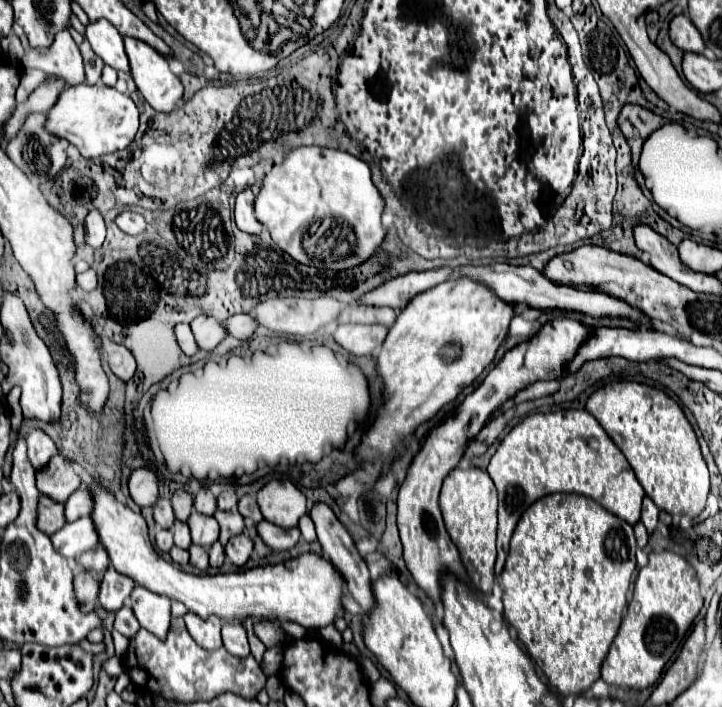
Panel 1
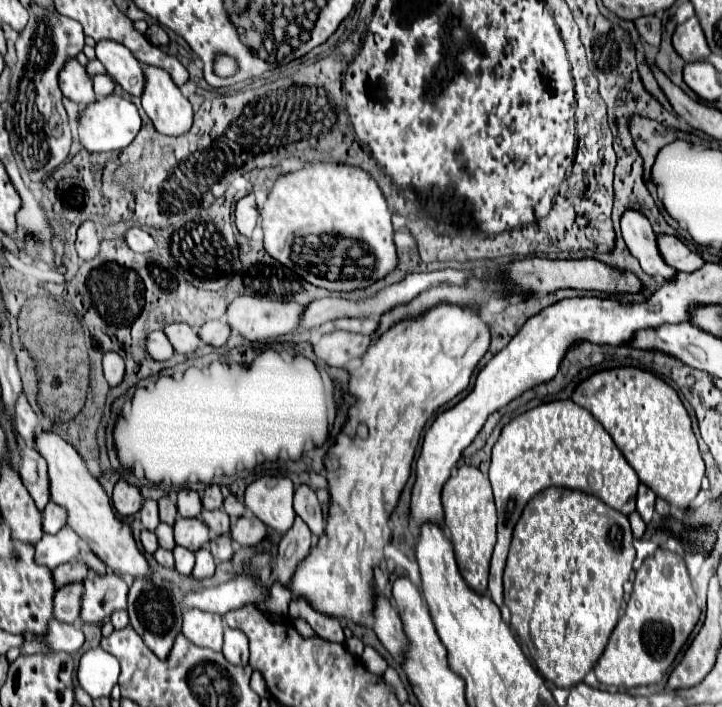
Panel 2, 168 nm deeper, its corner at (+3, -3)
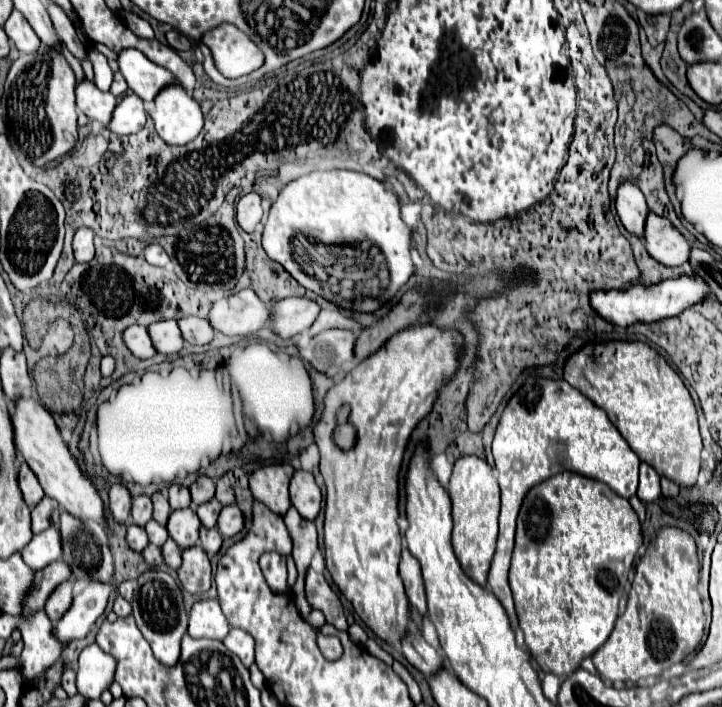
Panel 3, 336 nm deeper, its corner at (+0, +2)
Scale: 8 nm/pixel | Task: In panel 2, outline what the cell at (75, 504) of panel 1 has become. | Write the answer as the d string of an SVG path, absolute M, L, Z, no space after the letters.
M53 501L47 503L43 509L43 531L45 533L57 533L67 523L67 509L59 509Z

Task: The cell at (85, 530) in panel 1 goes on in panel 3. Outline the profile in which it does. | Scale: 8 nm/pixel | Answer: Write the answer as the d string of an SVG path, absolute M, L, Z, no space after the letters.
M48 528L40 534L34 534L30 544L26 548L22 548L20 554L22 554L22 560L32 570L42 570L46 564L60 560L62 544L60 544L58 528Z

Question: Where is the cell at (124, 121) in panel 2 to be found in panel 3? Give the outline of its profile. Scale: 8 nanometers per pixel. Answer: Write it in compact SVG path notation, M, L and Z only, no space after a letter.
M130 94L118 102L108 128L116 134L134 134L140 132L144 124L146 124L144 102L136 94Z

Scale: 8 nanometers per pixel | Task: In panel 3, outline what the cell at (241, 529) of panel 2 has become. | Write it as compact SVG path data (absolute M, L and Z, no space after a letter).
M228 504L222 508L222 512L218 514L218 522L216 522L216 528L220 530L220 534L224 538L230 538L230 536L236 536L244 526L244 518L242 518L242 512L236 504Z

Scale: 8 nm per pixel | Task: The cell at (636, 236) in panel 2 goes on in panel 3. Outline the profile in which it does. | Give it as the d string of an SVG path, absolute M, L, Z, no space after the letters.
M626 180L618 186L616 194L616 212L622 224L636 236L642 236L644 222L648 216L648 206L642 190L632 180Z

